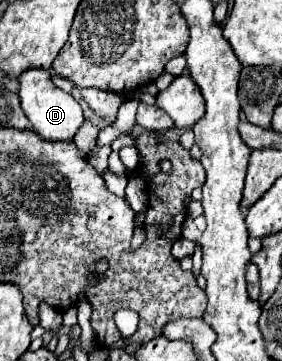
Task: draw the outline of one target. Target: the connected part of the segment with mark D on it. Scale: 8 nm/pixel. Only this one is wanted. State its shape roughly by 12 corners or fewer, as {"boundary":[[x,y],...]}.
{"boundary":[[39,68],[19,76],[25,116],[45,140],[73,140],[79,102]]}

